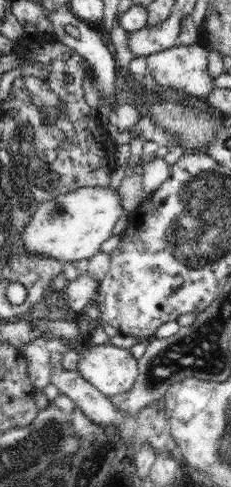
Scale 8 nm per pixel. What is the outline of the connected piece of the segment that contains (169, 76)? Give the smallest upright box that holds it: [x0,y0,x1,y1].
[147,42,215,98]

